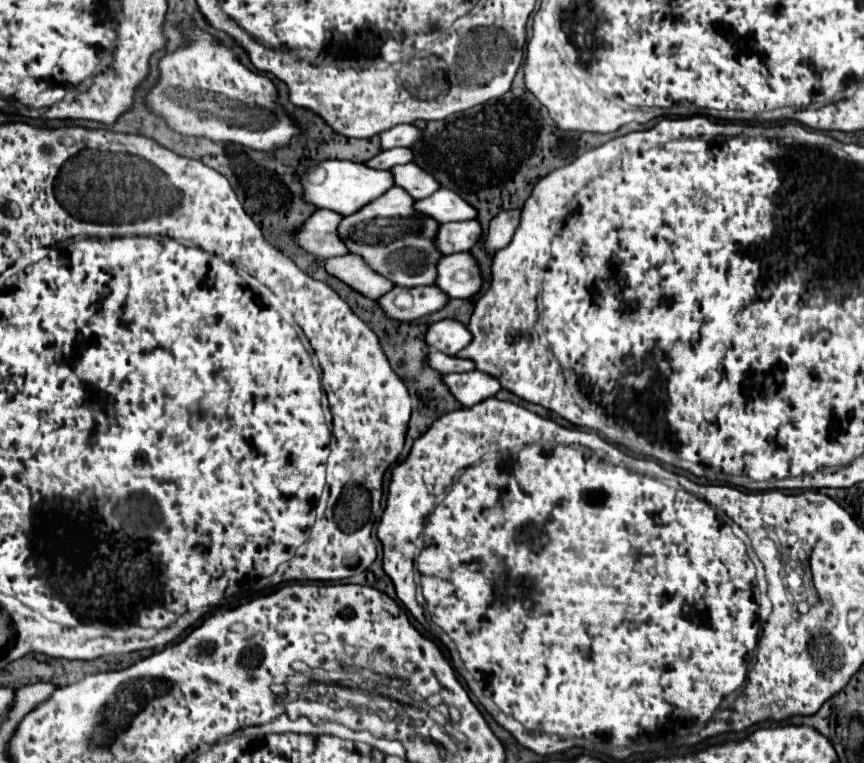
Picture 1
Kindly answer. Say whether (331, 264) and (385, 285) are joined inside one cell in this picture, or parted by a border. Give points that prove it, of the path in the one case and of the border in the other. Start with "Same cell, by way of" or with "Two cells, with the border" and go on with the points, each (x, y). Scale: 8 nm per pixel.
Same cell, by way of (358, 273)

